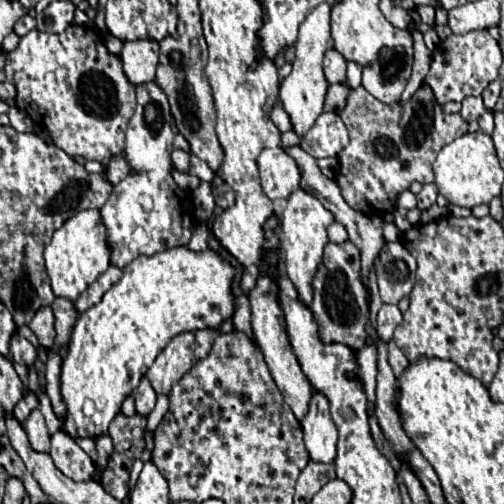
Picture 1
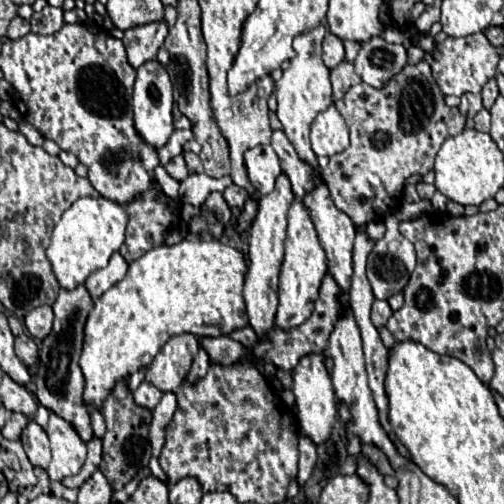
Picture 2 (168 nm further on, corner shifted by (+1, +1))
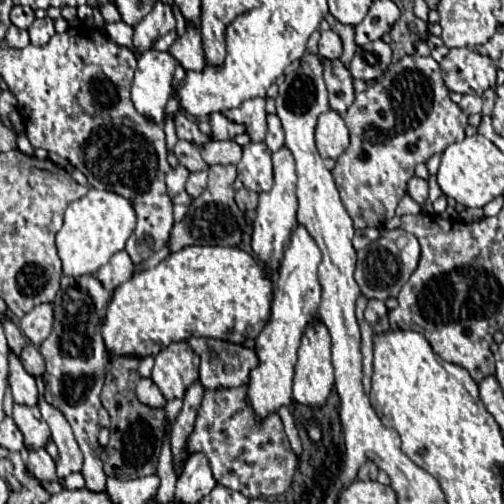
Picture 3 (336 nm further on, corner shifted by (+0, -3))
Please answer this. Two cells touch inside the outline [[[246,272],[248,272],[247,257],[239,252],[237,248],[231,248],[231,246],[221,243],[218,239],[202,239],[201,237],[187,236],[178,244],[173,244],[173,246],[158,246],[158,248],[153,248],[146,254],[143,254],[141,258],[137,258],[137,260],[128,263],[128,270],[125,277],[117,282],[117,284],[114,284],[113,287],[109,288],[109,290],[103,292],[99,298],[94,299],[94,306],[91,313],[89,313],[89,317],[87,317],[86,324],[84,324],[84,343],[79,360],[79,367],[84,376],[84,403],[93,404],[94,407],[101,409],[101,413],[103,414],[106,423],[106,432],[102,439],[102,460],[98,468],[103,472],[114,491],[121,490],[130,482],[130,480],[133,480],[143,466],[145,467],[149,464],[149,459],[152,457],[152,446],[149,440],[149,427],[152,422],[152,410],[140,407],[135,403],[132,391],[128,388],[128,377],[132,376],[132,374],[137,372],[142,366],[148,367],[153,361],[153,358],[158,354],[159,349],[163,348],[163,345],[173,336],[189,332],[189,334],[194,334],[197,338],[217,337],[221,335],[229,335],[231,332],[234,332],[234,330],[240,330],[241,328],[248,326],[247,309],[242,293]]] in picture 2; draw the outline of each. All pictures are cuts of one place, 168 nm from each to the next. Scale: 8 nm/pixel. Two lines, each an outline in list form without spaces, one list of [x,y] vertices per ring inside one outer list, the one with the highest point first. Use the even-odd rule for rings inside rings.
[[[192,236],[185,237],[183,241],[178,244],[173,244],[173,246],[161,245],[158,246],[158,248],[153,248],[146,254],[143,254],[141,258],[137,258],[137,260],[128,263],[128,270],[125,277],[117,282],[117,284],[114,284],[113,287],[109,288],[109,290],[103,292],[99,298],[94,299],[94,306],[91,313],[89,313],[89,317],[87,317],[86,324],[84,324],[84,343],[79,360],[79,367],[84,376],[84,403],[93,404],[94,407],[101,409],[105,398],[107,398],[109,392],[111,392],[111,388],[113,388],[115,382],[122,380],[122,378],[132,376],[132,374],[137,372],[142,366],[148,367],[153,361],[153,358],[158,354],[159,349],[163,348],[163,345],[173,336],[189,332],[189,334],[194,334],[197,338],[217,337],[229,335],[231,332],[234,332],[234,330],[240,330],[248,326],[247,309],[242,293],[246,272],[248,272],[247,257],[239,252],[237,248],[231,248],[231,246],[221,243],[218,239],[202,239],[201,237]]]
[[[128,378],[117,380],[101,406],[106,423],[106,432],[102,439],[102,460],[98,468],[107,478],[113,490],[121,490],[133,480],[137,473],[149,464],[152,446],[149,440],[149,427],[152,422],[152,410],[135,403]]]

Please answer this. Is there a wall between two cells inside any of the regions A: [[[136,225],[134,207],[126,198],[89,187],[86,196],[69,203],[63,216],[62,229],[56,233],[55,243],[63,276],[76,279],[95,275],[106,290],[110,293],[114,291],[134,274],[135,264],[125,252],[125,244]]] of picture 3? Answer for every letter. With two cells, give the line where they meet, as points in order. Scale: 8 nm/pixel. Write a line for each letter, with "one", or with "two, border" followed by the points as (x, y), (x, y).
A: two, border (124, 250), (116, 251), (95, 274)

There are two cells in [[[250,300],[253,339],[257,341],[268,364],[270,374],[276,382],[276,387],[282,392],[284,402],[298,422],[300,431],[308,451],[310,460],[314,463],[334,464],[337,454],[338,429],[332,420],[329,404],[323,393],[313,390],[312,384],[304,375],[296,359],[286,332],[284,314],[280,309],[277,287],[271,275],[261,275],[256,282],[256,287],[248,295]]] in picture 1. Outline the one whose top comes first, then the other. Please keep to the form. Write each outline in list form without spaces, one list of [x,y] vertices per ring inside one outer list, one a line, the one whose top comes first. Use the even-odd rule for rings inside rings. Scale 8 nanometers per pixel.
[[[261,275],[258,282],[256,282],[256,287],[250,291],[248,300],[250,300],[252,310],[251,327],[254,333],[253,339],[257,341],[261,353],[264,354],[264,360],[268,364],[270,374],[276,382],[276,387],[282,392],[284,402],[290,407],[298,422],[301,423],[305,414],[309,411],[313,388],[292,351],[286,332],[284,314],[278,301],[277,287],[271,275]]]
[[[313,390],[309,411],[300,423],[300,431],[310,460],[314,463],[334,464],[338,429],[332,420],[328,400],[319,390]]]

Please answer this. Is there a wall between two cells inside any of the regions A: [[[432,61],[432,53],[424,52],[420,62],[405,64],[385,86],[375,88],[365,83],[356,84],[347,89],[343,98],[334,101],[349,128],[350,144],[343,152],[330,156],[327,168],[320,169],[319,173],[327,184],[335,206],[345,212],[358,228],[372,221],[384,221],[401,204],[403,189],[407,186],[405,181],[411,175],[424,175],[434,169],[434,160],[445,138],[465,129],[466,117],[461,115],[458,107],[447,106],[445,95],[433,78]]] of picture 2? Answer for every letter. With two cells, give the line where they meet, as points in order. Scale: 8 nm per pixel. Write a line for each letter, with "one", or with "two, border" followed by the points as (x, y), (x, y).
A: one

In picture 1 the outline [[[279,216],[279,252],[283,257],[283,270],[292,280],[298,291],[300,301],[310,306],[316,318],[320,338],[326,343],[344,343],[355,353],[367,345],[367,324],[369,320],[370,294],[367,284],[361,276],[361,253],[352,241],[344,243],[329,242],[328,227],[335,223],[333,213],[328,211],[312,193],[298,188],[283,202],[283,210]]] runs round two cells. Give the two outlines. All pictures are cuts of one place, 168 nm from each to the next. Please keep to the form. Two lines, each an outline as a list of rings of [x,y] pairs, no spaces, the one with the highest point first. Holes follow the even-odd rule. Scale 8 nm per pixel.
[[[298,188],[283,202],[279,216],[279,252],[283,257],[283,270],[292,280],[300,301],[310,305],[313,299],[312,280],[322,261],[325,245],[329,242],[328,227],[335,223],[333,213],[328,211],[312,193]]]
[[[352,241],[328,242],[322,261],[311,283],[313,299],[310,310],[316,318],[320,338],[326,343],[344,343],[355,353],[367,345],[370,294],[361,276],[361,253]]]

